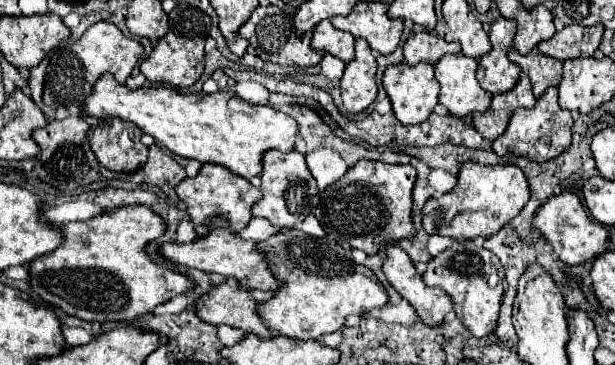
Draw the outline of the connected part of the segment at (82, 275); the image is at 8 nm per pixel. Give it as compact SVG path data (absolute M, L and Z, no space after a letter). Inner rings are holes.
M125 206L107 210L105 216L97 216L87 222L73 222L73 224L61 224L63 232L63 244L53 250L51 254L45 254L29 264L31 270L31 288L51 306L57 306L65 310L71 316L77 316L81 320L97 320L97 322L133 322L143 314L153 312L159 304L165 304L173 296L189 292L195 284L189 276L155 264L145 248L155 238L163 236L167 230L165 220L145 206Z

